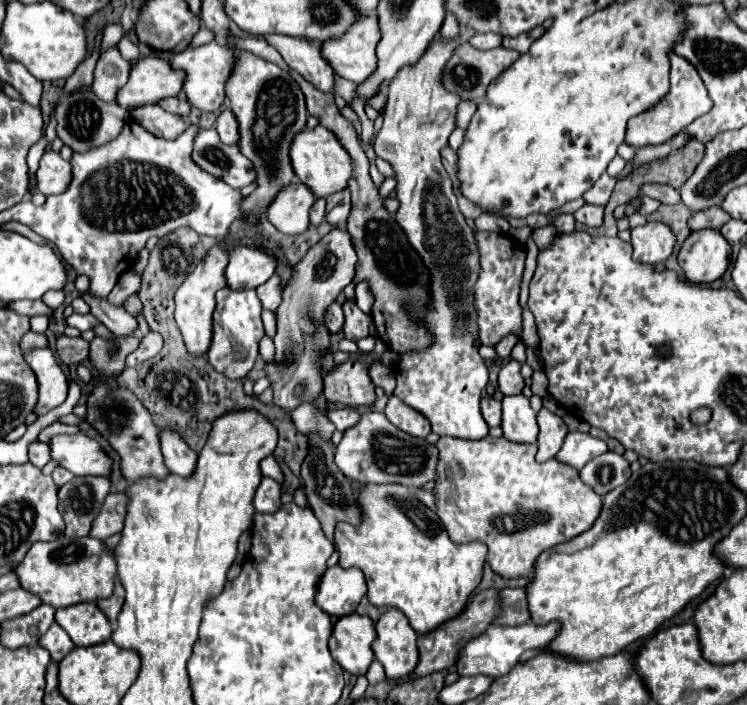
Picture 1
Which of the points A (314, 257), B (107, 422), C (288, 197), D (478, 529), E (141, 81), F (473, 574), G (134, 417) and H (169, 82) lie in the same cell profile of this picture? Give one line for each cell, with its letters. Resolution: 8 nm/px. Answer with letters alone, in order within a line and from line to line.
A
B G
C
D
E H
F

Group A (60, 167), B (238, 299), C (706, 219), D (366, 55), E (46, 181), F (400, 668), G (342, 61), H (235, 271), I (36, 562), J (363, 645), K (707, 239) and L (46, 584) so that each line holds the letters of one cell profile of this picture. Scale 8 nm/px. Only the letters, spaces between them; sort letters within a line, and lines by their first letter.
A E
B
C
D G
F
H
I L
J
K

